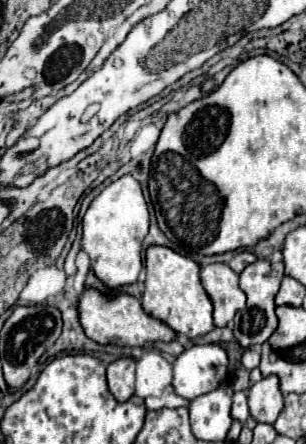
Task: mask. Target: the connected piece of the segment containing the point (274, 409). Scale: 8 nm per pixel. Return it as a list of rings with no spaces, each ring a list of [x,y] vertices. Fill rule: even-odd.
[[[275,375],[263,377],[259,383],[253,383],[247,391],[251,417],[257,423],[273,425],[283,409],[283,395],[279,391],[279,379]]]

